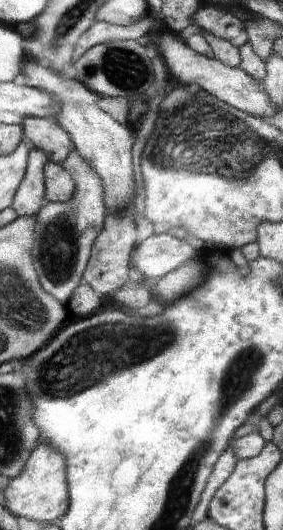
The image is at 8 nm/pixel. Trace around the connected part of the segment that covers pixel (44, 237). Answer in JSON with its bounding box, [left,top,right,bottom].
[34,150,111,304]

